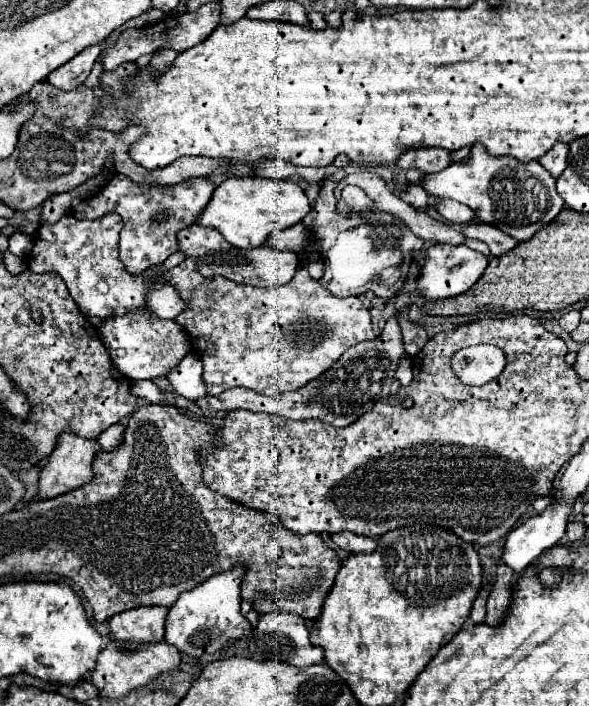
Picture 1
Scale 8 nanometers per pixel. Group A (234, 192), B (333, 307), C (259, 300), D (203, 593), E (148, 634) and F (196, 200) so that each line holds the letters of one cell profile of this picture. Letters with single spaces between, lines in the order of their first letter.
A
B C
D
E
F

